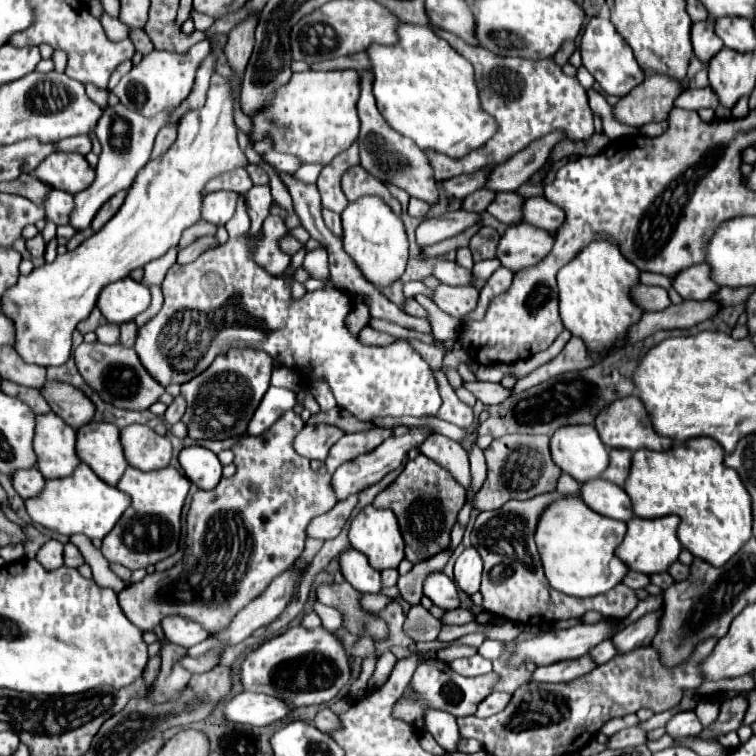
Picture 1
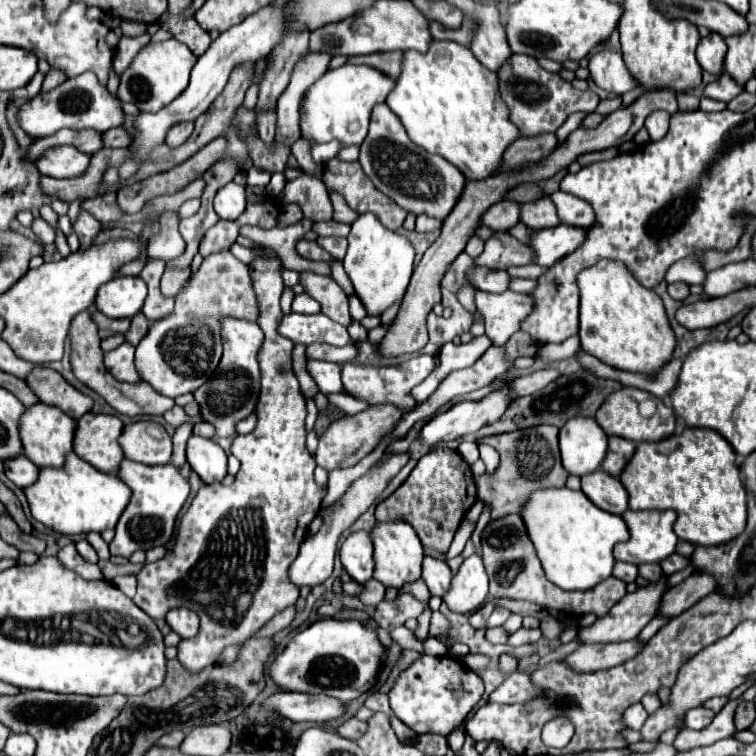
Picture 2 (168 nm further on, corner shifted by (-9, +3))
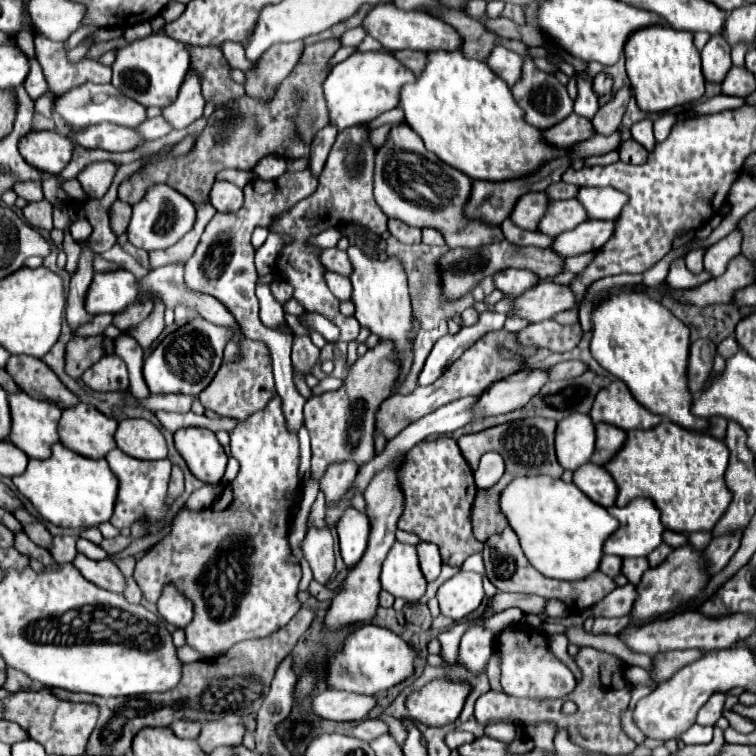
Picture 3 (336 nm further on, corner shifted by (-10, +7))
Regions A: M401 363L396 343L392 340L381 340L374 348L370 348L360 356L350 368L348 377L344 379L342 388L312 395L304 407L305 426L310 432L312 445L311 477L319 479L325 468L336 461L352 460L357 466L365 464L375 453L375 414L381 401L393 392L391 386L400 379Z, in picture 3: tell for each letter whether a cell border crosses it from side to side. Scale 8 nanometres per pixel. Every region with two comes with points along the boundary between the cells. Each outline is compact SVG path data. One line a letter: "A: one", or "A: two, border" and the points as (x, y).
A: one

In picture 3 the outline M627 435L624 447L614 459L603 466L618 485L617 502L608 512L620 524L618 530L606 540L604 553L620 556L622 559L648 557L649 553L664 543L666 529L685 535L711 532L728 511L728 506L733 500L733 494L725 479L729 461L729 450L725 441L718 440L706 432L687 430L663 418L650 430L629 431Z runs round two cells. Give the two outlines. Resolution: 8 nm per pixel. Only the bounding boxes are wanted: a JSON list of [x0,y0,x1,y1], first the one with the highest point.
[[603,419,733,534],[604,497,666,559]]

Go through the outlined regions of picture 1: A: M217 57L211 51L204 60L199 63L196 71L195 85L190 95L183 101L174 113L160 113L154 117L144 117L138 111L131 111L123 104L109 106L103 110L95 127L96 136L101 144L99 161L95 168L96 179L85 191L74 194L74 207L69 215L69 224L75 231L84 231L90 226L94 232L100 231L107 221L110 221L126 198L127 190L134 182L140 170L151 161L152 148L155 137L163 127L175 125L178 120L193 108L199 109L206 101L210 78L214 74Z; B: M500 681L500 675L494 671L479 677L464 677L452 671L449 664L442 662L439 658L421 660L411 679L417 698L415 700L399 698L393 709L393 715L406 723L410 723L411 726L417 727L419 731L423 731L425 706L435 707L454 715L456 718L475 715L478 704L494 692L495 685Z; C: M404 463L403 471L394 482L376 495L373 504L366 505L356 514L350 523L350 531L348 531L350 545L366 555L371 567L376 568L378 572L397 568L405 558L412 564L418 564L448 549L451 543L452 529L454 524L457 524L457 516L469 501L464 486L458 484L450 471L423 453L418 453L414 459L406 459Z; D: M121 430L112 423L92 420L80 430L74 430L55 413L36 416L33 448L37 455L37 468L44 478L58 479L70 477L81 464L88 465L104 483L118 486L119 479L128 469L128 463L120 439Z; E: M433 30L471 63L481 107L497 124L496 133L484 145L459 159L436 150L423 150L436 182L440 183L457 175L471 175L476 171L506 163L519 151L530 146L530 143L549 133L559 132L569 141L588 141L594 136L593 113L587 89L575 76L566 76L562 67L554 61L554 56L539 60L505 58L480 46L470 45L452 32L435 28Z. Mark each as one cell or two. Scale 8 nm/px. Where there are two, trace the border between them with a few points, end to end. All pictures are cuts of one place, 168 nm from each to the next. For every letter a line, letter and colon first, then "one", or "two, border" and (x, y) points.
A: two, border (126, 191), (121, 190), (114, 194), (95, 213), (91, 220), (91, 225)
B: one
C: two, border (372, 504), (377, 507), (388, 508), (393, 513), (403, 540), (405, 557)
D: two, border (77, 430), (76, 454), (82, 463)
E: one

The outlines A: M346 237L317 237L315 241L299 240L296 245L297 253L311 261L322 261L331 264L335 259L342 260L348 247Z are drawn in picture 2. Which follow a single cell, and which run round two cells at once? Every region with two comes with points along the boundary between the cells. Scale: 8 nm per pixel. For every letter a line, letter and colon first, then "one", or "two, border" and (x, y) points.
A: two, border (315, 241), (326, 251), (336, 258)

